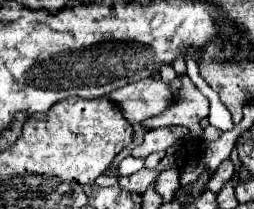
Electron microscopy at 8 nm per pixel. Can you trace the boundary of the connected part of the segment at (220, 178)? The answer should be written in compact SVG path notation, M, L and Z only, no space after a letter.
M228 158L228 160L224 160L224 162L218 166L218 170L212 174L212 178L210 178L210 182L206 184L206 188L208 188L210 192L218 192L218 190L224 186L224 182L232 178L232 174L234 174L234 164L232 164L232 160Z

